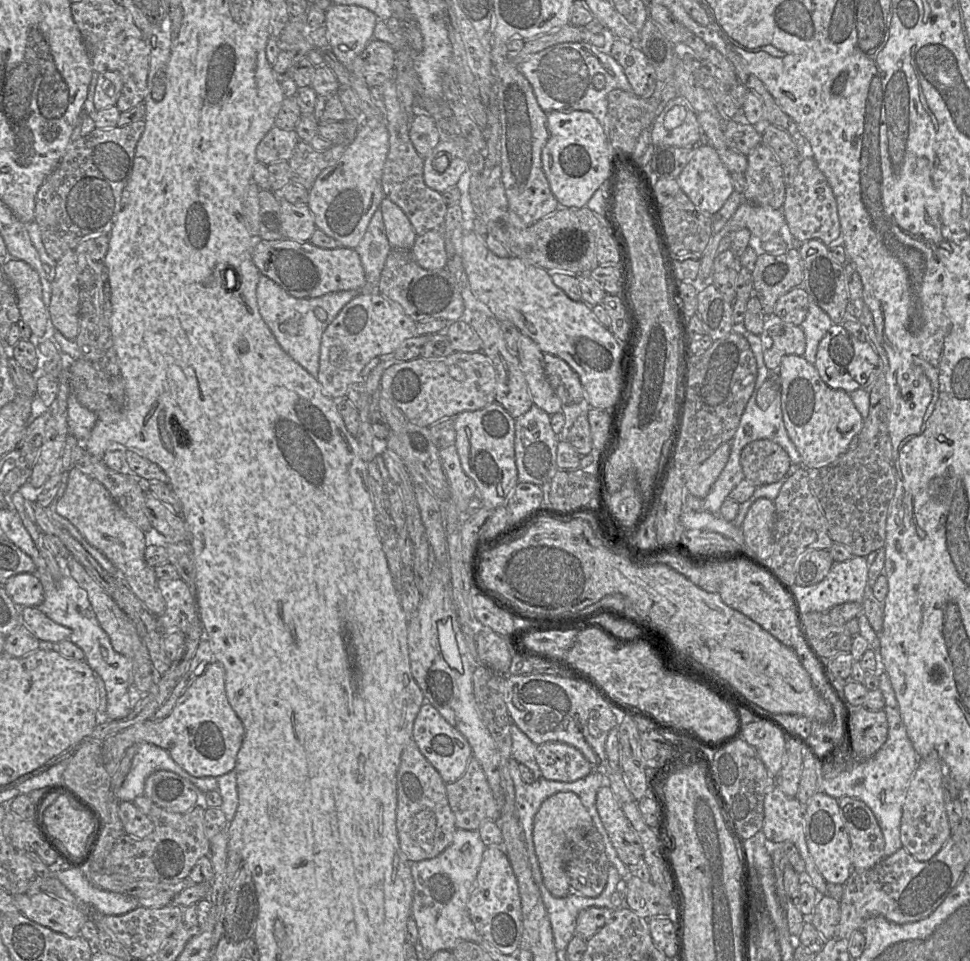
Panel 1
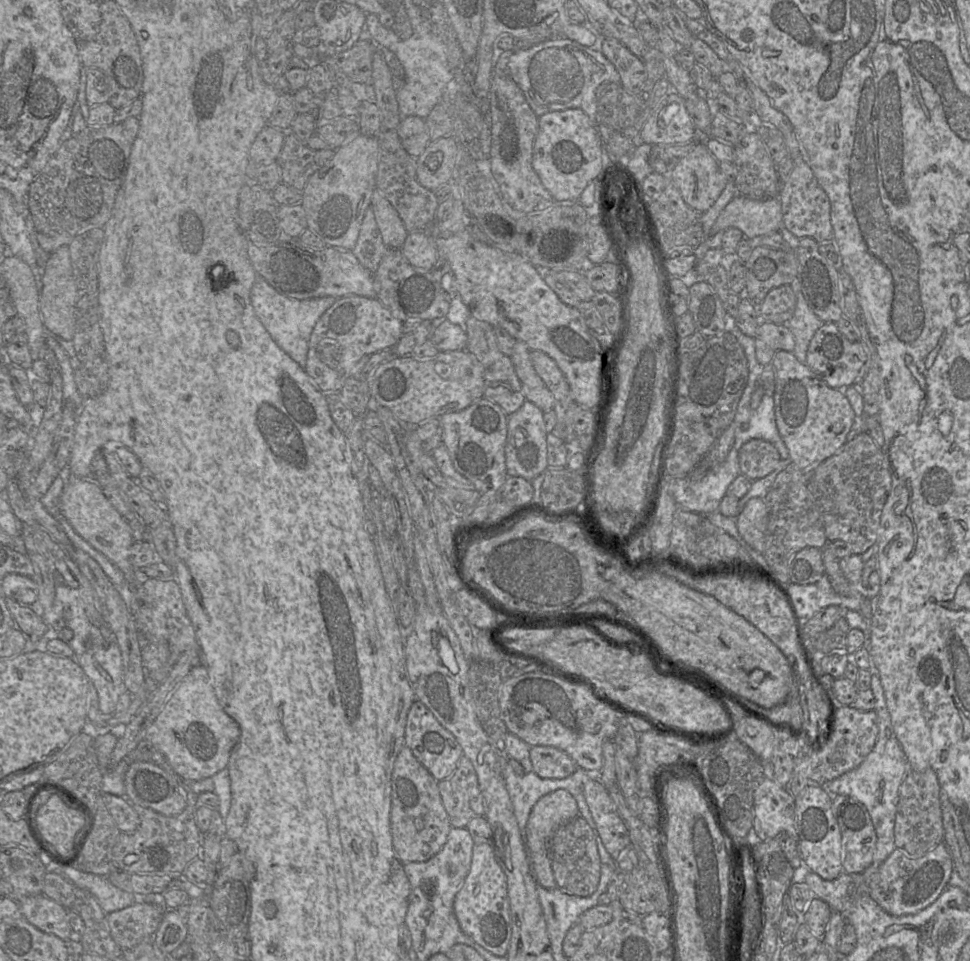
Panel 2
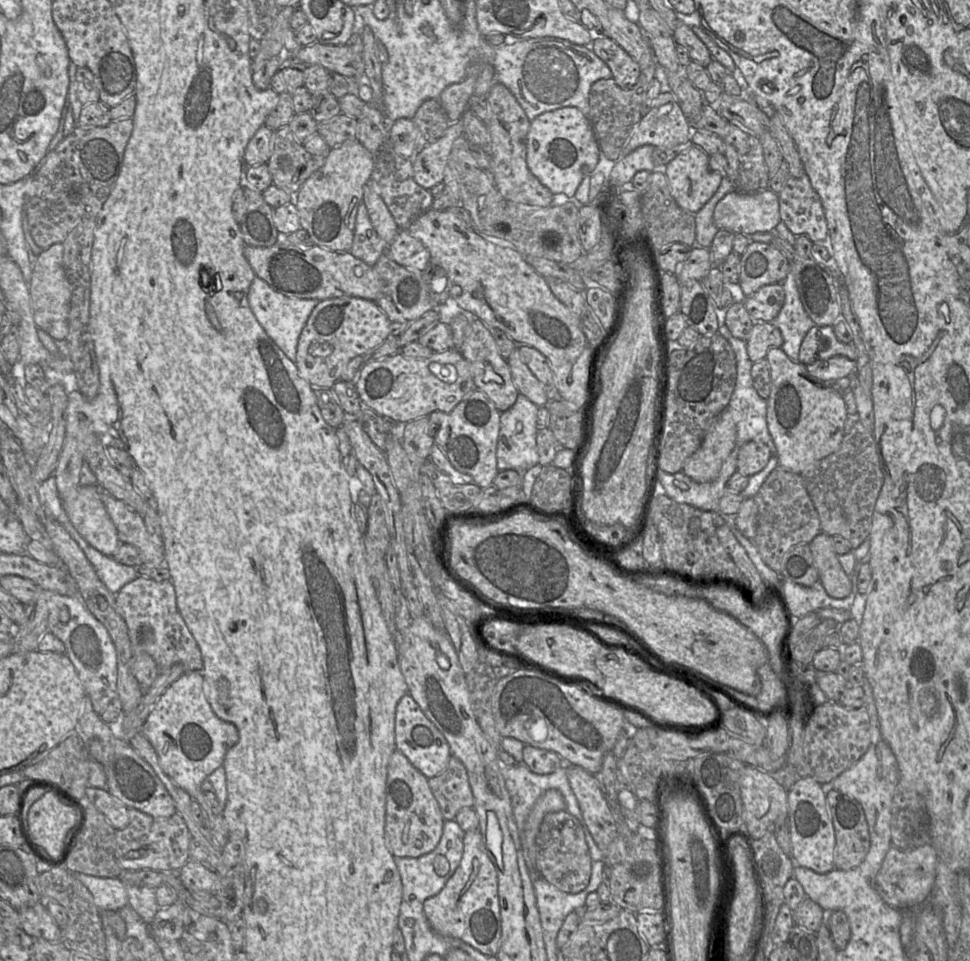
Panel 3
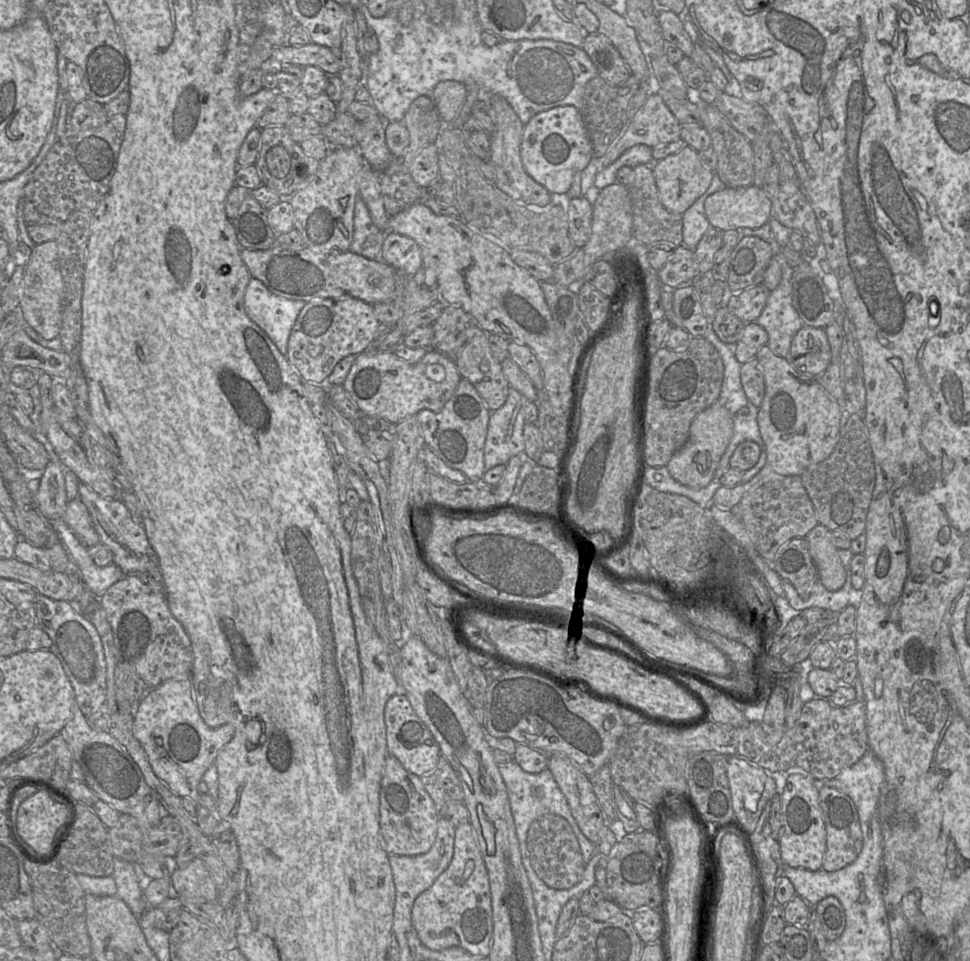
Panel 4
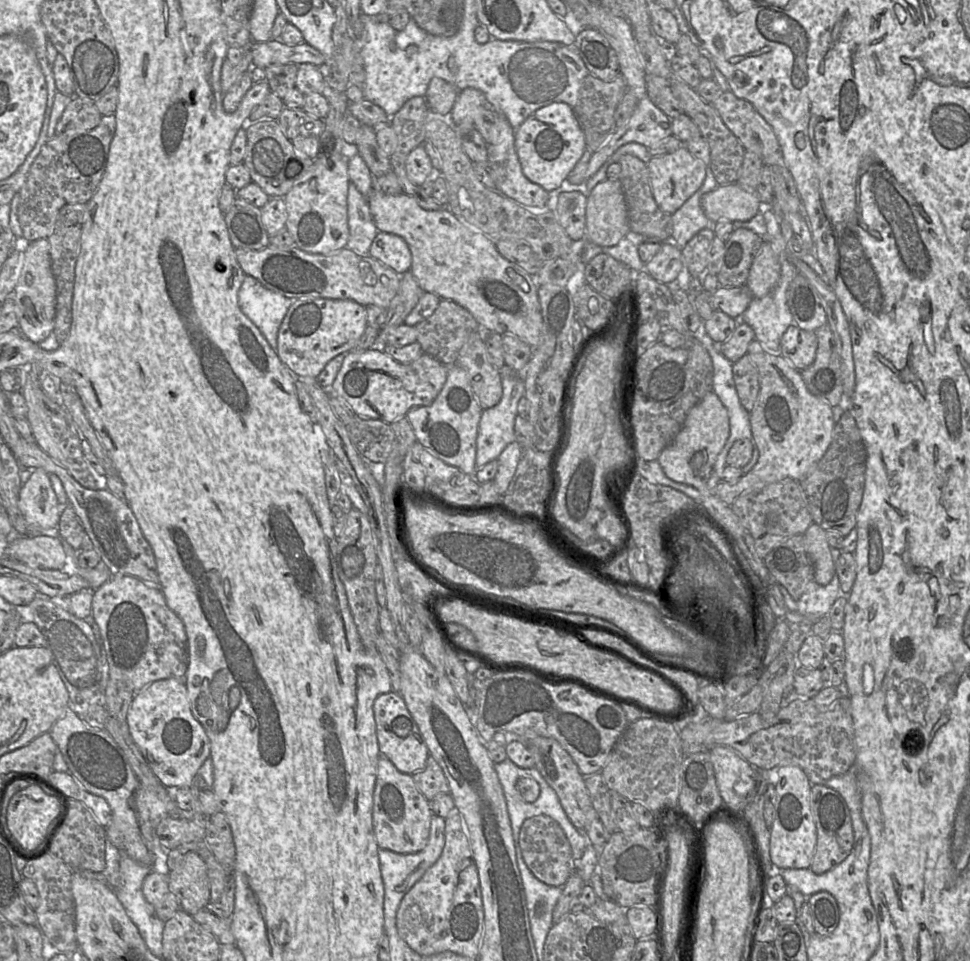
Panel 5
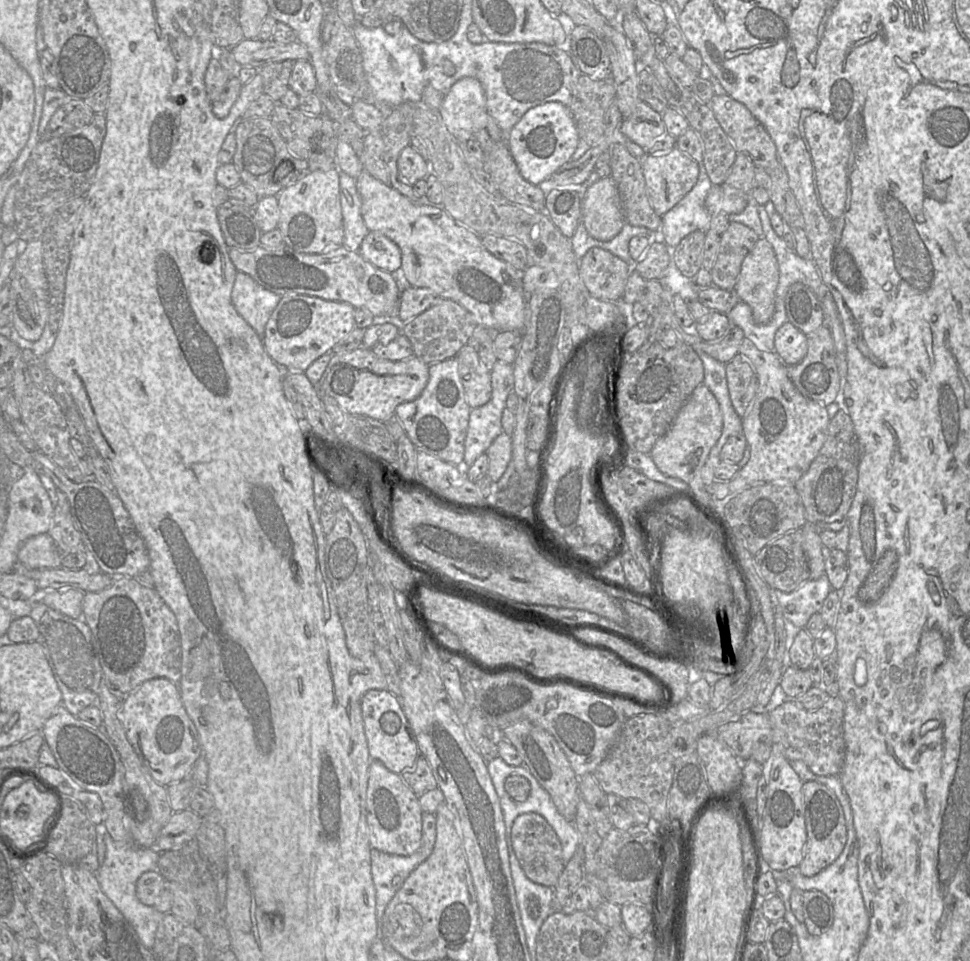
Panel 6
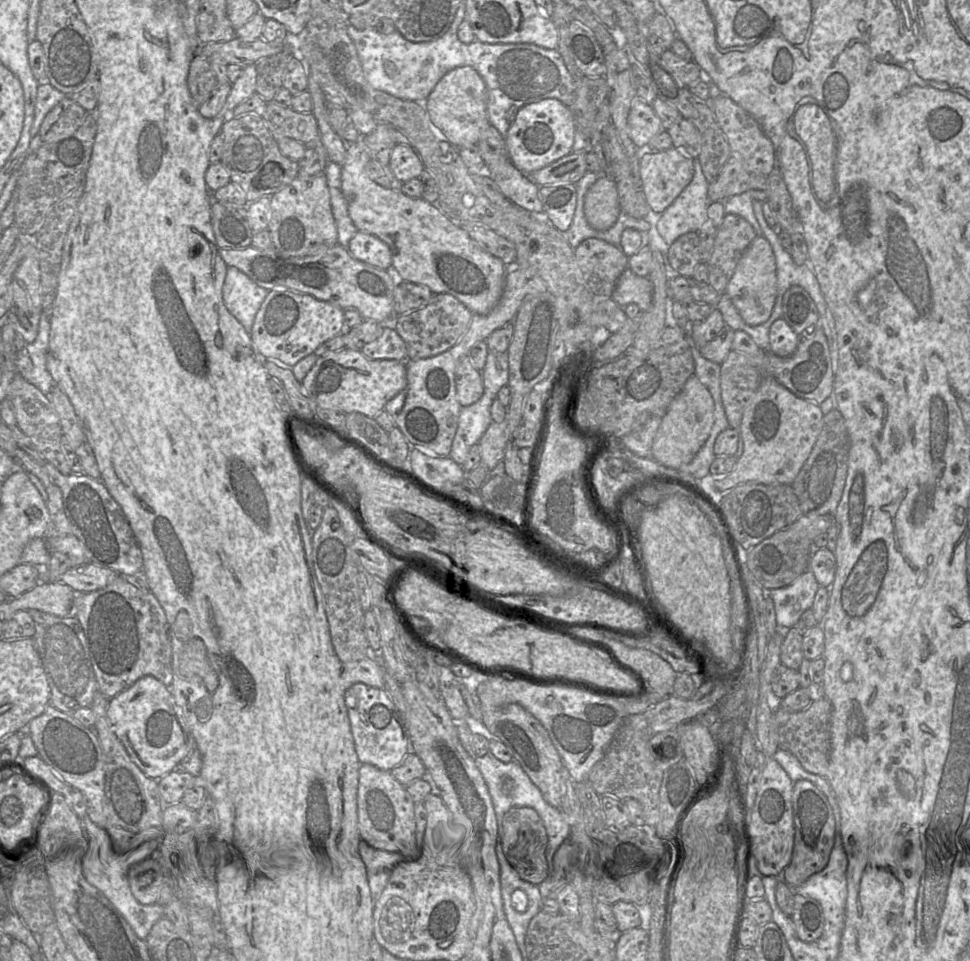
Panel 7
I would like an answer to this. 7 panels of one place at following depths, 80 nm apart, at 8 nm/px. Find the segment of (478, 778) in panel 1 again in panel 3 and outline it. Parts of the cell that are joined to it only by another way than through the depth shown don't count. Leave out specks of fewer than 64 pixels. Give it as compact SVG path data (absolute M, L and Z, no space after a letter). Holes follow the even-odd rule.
M451 756L446 768L429 778L428 783L445 820L454 820L463 808L473 808L474 797L467 770L458 758Z

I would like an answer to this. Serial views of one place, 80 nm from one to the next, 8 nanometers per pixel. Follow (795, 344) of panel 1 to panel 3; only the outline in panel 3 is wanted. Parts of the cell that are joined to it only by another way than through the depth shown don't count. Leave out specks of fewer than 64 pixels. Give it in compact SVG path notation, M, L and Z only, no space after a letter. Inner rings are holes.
M755 322L746 344L748 356L755 363L765 359L770 348L781 348L783 336L772 323Z

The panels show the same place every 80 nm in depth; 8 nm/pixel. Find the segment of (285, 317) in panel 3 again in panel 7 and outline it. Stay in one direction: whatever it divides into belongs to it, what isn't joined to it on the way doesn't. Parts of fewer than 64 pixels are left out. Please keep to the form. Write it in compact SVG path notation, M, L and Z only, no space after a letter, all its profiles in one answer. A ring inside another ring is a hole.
M228 266L222 293L229 312L249 332L268 290L257 285L239 269Z

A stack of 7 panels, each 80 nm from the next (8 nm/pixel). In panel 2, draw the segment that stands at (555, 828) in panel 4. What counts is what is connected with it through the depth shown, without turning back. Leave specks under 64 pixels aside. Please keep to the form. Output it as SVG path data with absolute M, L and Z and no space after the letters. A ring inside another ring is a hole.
M580 815L560 826L548 841L548 853L556 884L569 894L590 896L597 889L601 865L597 832Z

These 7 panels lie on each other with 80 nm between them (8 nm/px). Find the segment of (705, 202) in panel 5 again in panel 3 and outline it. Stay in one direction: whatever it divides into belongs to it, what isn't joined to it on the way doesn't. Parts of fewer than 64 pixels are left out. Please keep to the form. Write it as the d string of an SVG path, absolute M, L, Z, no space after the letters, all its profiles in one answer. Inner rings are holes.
M770 189L749 194L732 191L716 204L713 221L719 230L735 234L775 232L781 221L778 194Z

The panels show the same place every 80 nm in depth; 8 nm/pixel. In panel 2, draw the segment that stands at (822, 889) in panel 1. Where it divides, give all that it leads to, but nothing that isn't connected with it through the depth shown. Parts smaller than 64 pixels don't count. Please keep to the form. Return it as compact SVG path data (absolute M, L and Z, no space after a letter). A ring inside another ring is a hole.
M764 777L757 785L753 793L754 820L752 828L761 840L775 838L780 832L788 833L792 838L797 840L797 832L795 828L795 804L794 797L783 787L781 787L774 779Z

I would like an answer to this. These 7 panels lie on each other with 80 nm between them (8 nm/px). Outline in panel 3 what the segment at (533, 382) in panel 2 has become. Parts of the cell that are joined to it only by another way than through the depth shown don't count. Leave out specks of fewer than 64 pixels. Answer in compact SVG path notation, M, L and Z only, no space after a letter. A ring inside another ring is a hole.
M517 346L506 360L511 371L512 381L519 394L524 395L538 407L544 407L548 400L545 389L529 367L521 360Z

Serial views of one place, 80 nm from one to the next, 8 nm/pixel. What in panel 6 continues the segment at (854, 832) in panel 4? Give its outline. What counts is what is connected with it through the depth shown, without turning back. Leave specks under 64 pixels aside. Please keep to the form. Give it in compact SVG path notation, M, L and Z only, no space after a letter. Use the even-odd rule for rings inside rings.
M804 781L802 796L807 841L798 871L811 877L832 864L842 853L847 842L847 827L841 804L828 787L816 781Z

